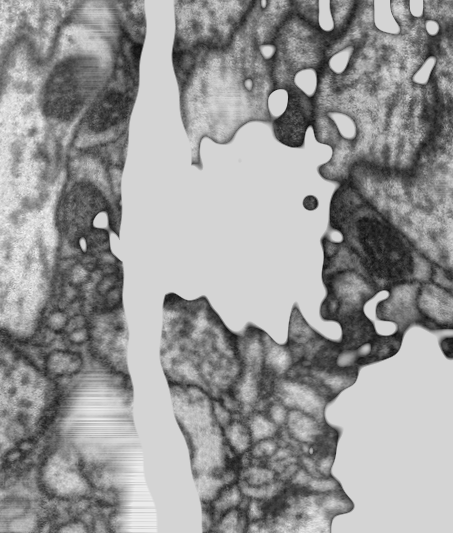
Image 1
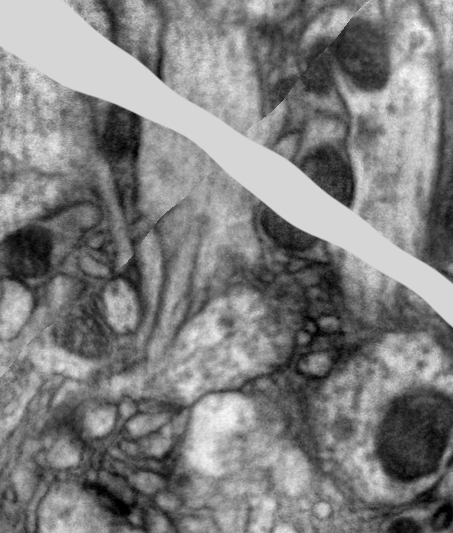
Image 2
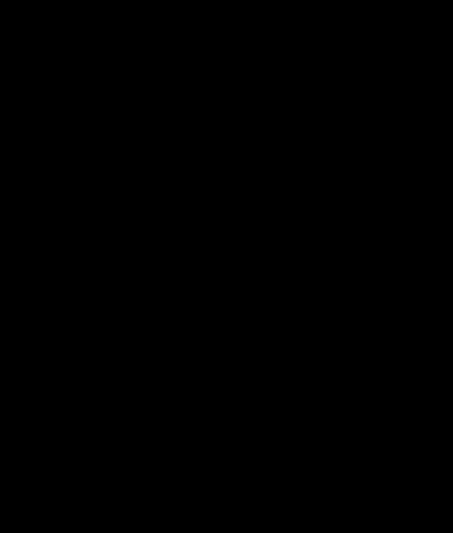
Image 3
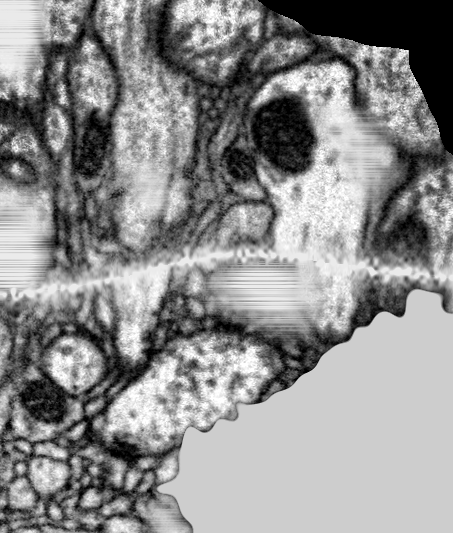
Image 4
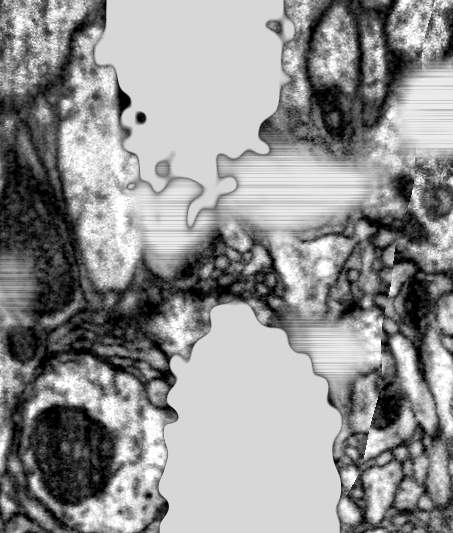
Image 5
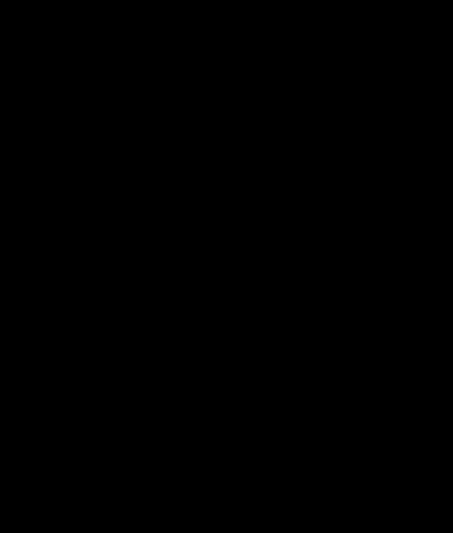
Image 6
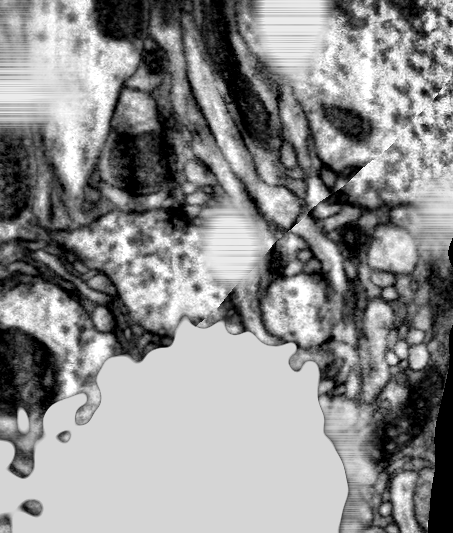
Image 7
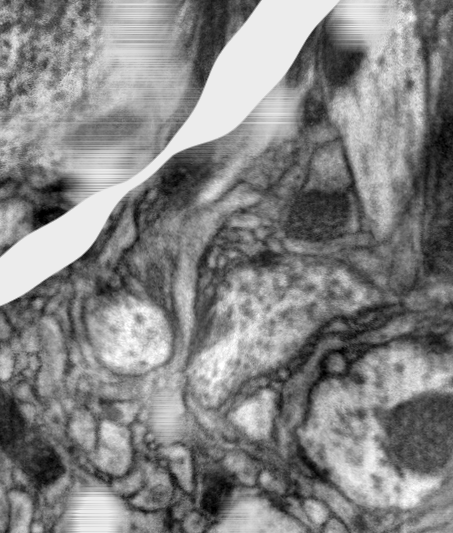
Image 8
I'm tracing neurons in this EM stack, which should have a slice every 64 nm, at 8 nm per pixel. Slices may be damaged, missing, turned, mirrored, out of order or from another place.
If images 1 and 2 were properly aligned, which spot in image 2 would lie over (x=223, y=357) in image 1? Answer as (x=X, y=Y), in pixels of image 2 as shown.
(x=184, y=362)

